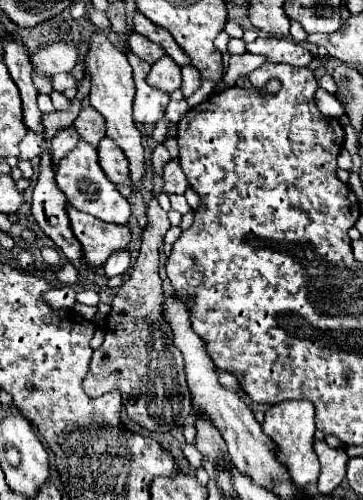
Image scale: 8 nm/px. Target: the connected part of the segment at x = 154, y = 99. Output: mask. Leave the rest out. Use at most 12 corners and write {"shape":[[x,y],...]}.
{"shape":[[126,53],[134,69],[134,121],[154,125],[170,95],[146,83],[150,65]]}

